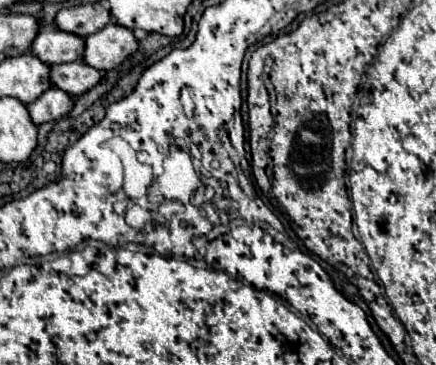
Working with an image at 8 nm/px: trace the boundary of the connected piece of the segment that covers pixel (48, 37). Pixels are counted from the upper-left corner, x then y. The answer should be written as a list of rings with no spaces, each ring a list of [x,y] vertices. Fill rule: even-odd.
[[[40,31],[34,39],[32,53],[48,65],[80,61],[84,37],[66,31]]]

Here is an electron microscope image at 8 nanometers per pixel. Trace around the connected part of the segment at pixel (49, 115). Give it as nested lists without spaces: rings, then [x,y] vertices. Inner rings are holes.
[[[50,87],[46,93],[42,93],[34,103],[28,105],[30,117],[36,125],[42,125],[46,121],[56,121],[70,113],[74,107],[72,95],[66,95],[66,91],[58,91],[58,87]]]

